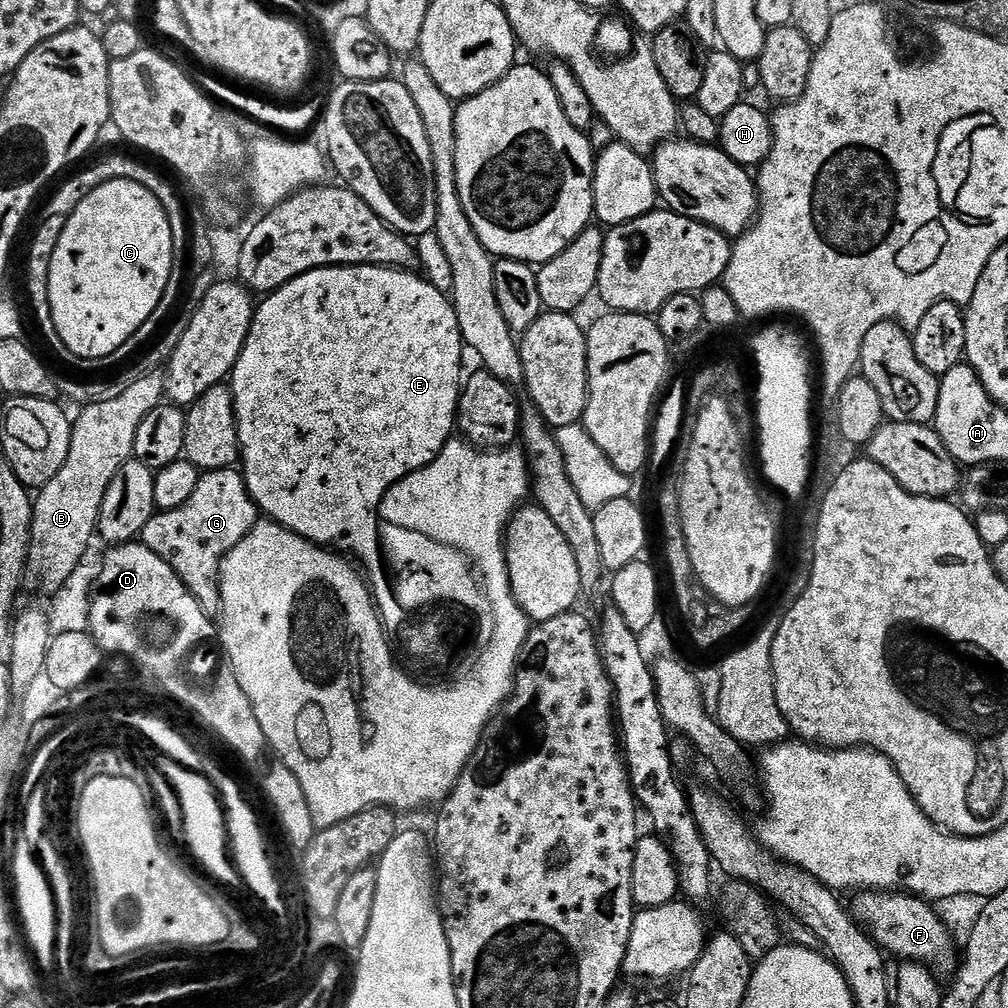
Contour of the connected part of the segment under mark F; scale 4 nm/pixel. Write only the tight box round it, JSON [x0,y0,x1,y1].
[850,890,953,966]

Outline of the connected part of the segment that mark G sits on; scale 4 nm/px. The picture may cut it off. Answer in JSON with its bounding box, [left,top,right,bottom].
[142,467,258,614]

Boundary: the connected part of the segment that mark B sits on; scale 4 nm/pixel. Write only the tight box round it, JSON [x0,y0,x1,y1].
[27,371,165,594]

